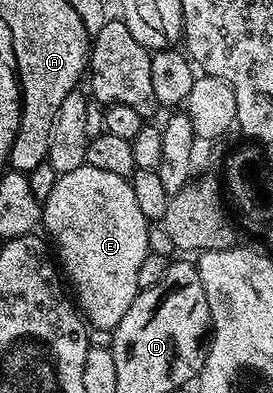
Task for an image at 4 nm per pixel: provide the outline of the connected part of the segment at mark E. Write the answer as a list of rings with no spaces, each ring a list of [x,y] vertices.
[[[77,164],[74,172],[66,172],[57,177],[50,196],[42,200],[42,226],[43,229],[48,229],[47,237],[54,247],[63,277],[87,325],[98,330],[115,330],[122,316],[126,316],[126,308],[134,304],[140,293],[138,268],[150,253],[150,219],[142,216],[142,208],[138,208],[138,199],[134,196],[131,181],[122,176],[114,176],[114,172],[102,172],[102,168]]]

